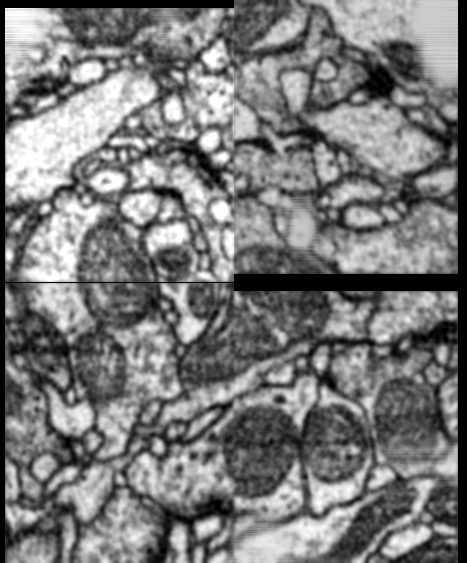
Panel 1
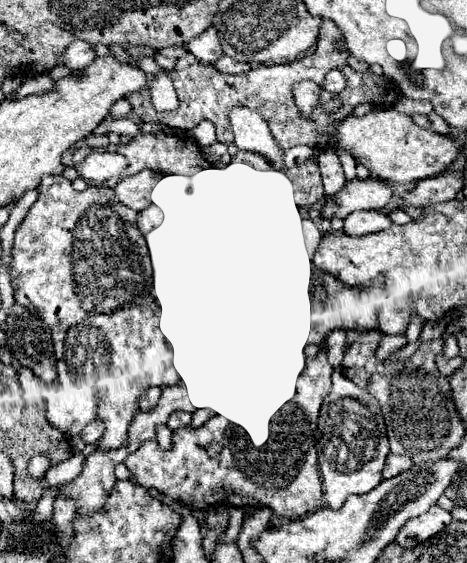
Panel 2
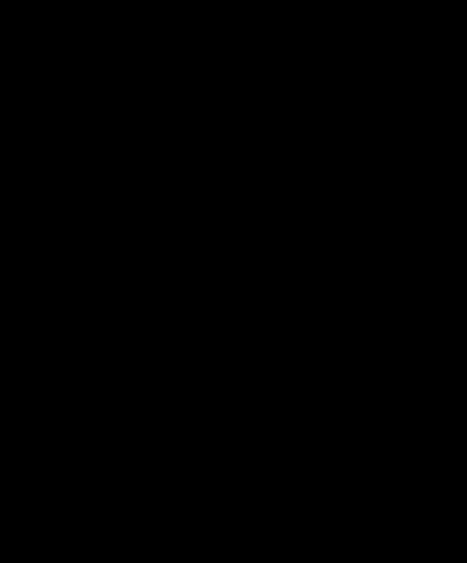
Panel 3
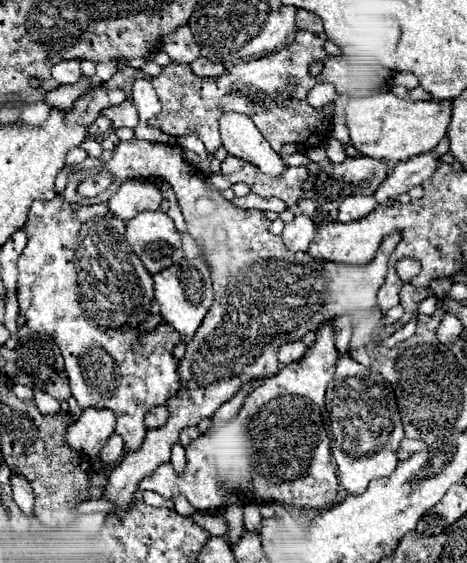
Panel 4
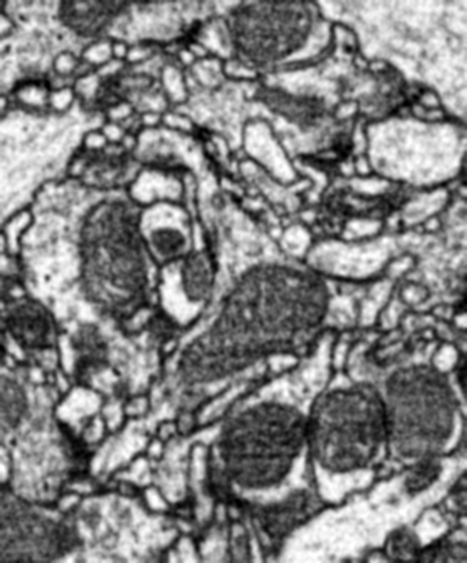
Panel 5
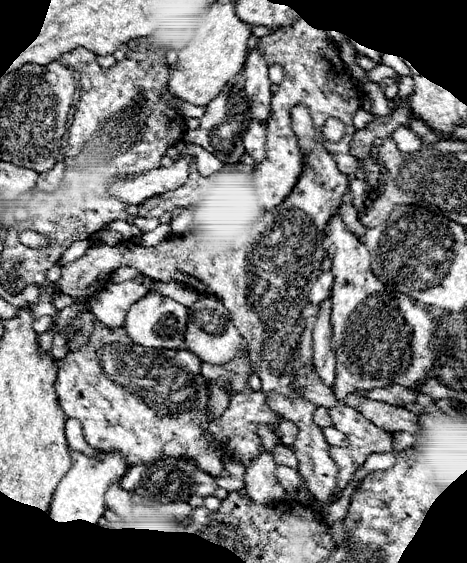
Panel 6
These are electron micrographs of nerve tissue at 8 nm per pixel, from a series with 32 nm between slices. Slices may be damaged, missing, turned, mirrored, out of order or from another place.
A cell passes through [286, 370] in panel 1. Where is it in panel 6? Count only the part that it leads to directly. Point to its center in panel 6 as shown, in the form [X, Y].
[321, 290]

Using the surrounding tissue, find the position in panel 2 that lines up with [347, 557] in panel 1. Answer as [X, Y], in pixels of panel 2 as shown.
[364, 548]

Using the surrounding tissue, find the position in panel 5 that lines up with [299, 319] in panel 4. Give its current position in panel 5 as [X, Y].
[296, 330]

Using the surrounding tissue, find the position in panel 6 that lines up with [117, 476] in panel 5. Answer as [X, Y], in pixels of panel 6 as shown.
[341, 481]

